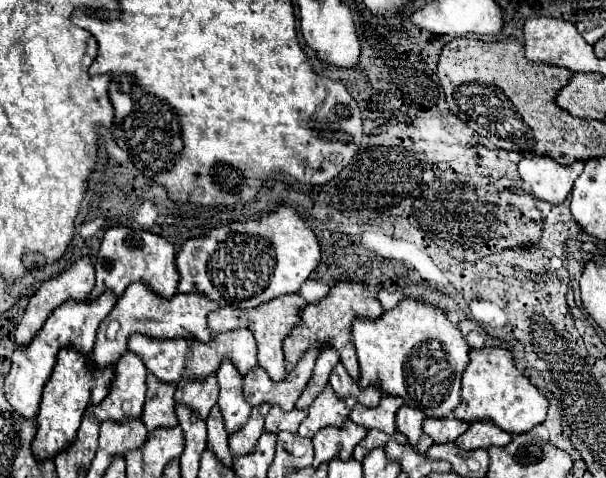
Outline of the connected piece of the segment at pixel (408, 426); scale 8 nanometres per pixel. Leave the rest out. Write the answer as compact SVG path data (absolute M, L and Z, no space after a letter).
M403 406L397 412L397 430L403 432L409 438L409 444L413 448L417 448L417 452L427 452L427 448L433 444L433 440L429 440L429 436L425 436L421 424L425 420L425 414L417 408L409 408Z

